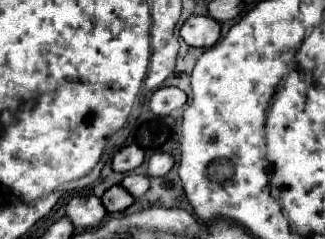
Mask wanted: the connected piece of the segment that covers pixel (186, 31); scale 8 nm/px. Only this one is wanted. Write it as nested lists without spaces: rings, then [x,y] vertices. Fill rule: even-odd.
[[[191,16],[181,26],[181,38],[195,48],[209,48],[221,36],[221,26],[211,16]]]

